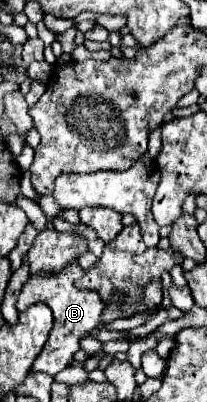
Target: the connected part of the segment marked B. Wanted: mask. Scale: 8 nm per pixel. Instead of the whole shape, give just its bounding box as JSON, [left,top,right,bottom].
[16,260,104,376]

